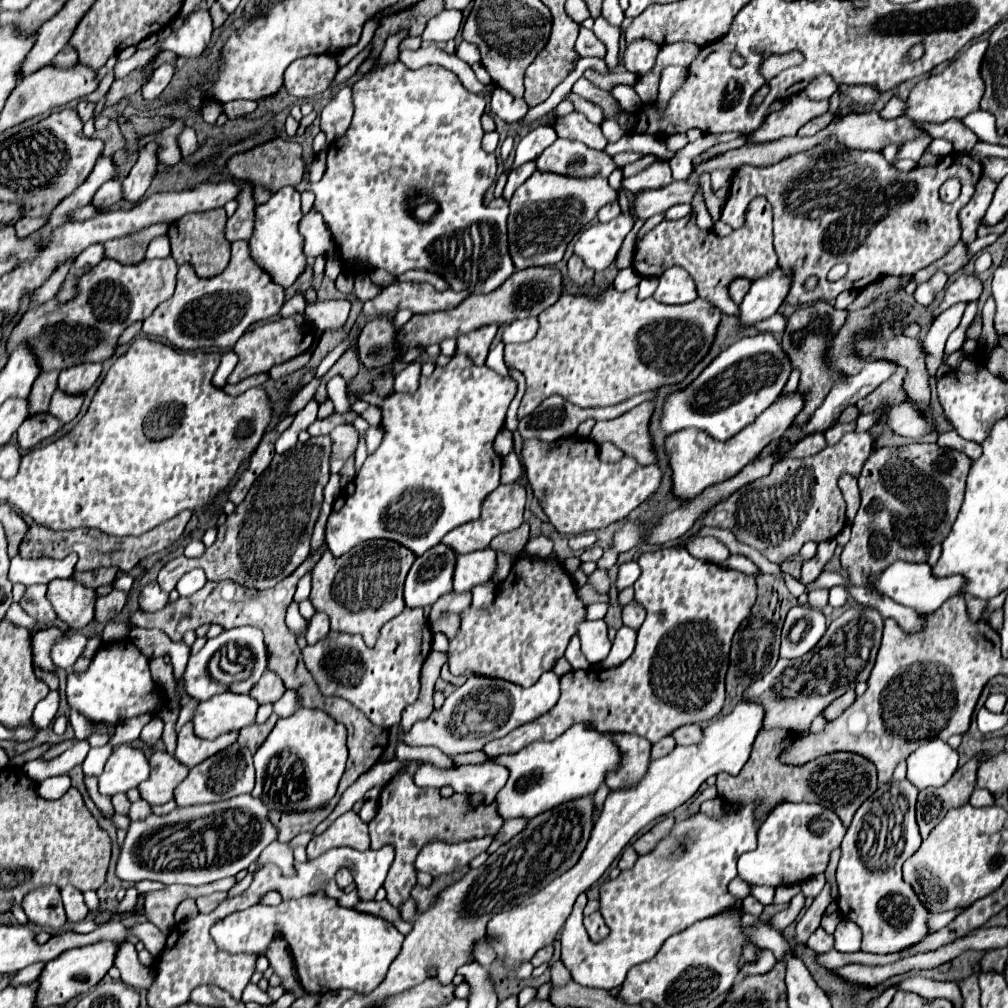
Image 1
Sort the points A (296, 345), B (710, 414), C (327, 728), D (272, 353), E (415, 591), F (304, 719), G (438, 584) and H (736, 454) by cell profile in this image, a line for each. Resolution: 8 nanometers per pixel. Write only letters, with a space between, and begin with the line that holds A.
A D
B
C F
E G
H

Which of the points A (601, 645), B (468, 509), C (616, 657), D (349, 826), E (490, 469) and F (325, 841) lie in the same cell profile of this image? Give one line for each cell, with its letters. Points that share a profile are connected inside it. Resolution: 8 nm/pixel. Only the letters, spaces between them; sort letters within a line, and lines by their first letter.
A
B E
C
D F

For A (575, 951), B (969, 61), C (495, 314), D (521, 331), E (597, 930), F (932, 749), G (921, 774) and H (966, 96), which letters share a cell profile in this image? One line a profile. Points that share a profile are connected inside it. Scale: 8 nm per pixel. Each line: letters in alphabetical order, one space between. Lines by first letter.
A
B H
C
D
E
F G

